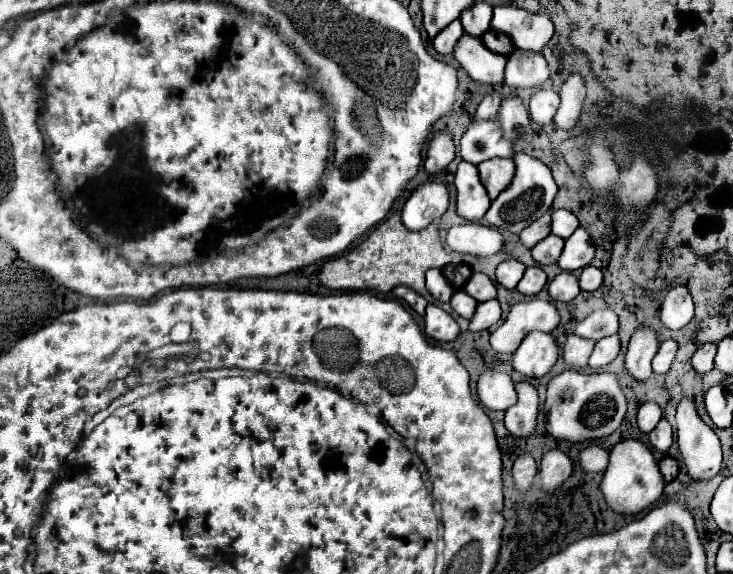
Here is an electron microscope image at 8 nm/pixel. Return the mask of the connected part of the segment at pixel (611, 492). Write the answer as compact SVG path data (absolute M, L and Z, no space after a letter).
M631 438L631 440L621 440L611 448L611 458L609 458L609 466L603 474L601 490L603 490L607 504L615 512L637 514L637 512L645 510L649 504L653 504L661 496L663 486L665 486L665 480L659 472L657 460L653 458L647 444Z

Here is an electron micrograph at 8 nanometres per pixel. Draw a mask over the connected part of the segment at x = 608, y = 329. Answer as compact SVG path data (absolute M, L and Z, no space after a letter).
M597 310L577 324L575 334L591 340L601 340L605 336L617 334L617 314L613 310Z

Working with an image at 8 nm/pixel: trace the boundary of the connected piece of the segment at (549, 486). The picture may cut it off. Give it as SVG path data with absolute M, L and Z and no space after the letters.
M553 448L549 452L543 454L543 460L541 460L541 488L543 490L555 490L559 488L573 472L573 462L571 458L559 450L559 448Z

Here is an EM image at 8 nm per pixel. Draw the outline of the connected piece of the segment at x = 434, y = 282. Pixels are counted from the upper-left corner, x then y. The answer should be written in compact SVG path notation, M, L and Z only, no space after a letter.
M441 270L427 272L427 290L435 300L441 300L441 302L449 302L453 296L453 286L447 282Z

